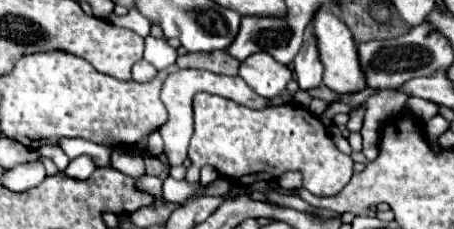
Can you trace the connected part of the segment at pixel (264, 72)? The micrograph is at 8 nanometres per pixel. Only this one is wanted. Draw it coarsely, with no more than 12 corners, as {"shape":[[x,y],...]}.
{"shape":[[256,52],[238,74],[264,98],[278,96],[292,70]]}

